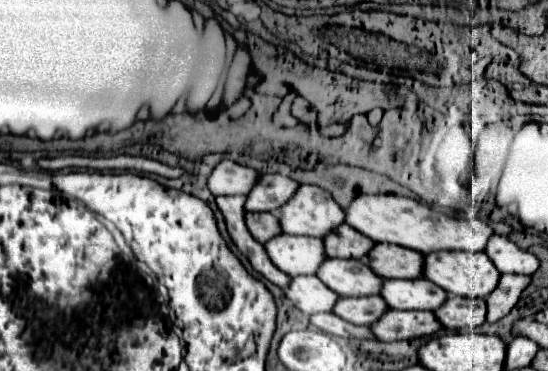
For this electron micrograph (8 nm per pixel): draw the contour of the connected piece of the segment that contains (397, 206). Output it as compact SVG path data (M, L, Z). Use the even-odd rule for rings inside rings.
M358 196L346 210L346 224L372 238L374 242L398 244L416 252L438 252L438 250L466 250L466 252L484 252L486 240L494 230L482 220L464 220L450 218L442 212L432 210L426 204L420 204L404 196Z

